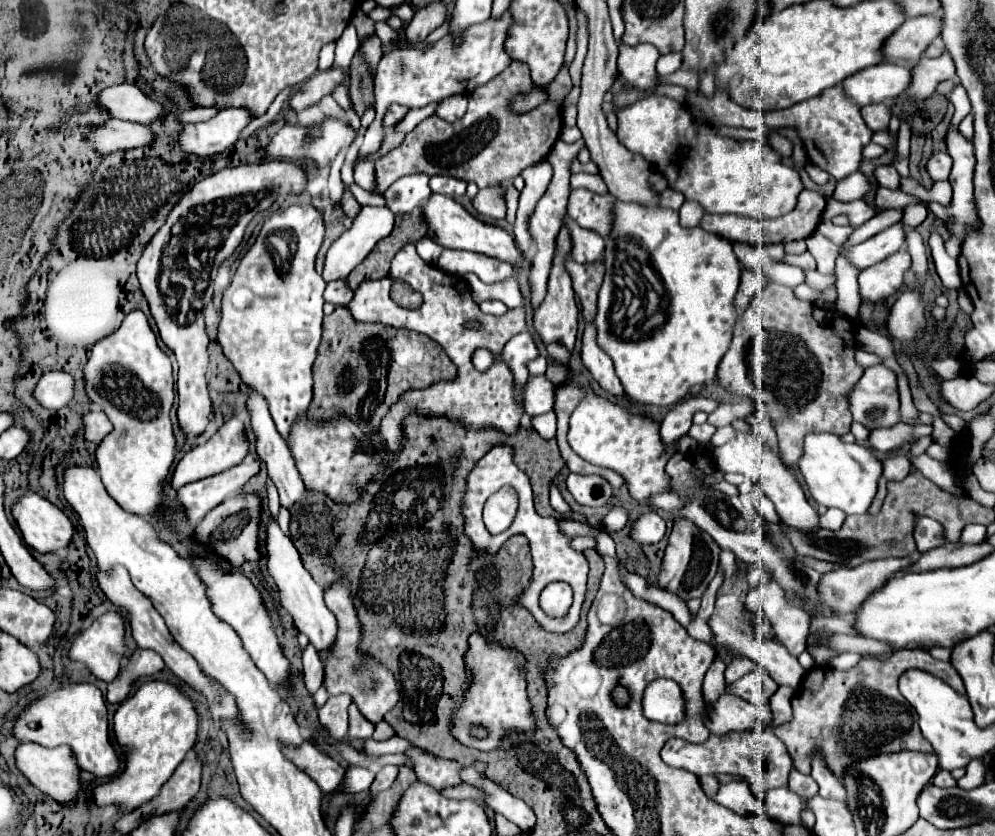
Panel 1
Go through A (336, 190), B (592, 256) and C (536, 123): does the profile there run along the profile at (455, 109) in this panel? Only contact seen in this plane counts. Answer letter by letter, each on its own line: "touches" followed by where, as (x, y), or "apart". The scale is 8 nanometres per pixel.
A: apart
B: apart
C: touches (457, 119)

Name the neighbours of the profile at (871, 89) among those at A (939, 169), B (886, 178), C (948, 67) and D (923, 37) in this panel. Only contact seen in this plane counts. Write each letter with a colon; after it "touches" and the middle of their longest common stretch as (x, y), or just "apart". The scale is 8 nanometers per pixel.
A: apart
B: apart
C: touches (911, 79)
D: touches (893, 61)

